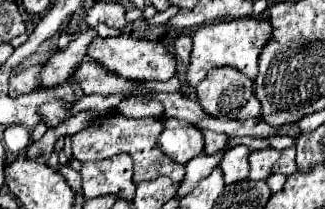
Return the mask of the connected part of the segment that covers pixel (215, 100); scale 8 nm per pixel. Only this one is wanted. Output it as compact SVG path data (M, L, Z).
M235 68L211 70L195 88L201 108L215 118L237 118L239 110L253 96L253 80Z

